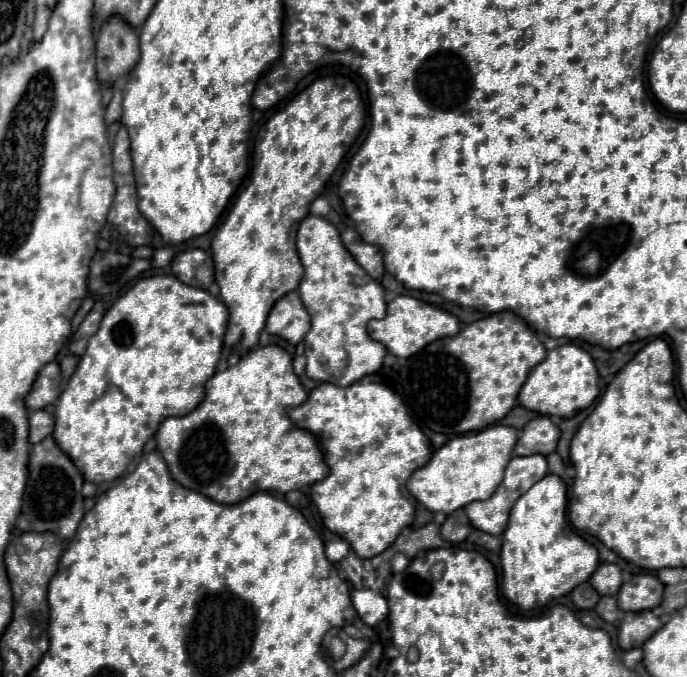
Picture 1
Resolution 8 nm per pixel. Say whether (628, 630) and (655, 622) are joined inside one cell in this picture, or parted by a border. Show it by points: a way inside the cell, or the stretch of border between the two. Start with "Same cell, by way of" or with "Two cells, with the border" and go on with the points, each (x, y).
Same cell, by way of (638, 621)

